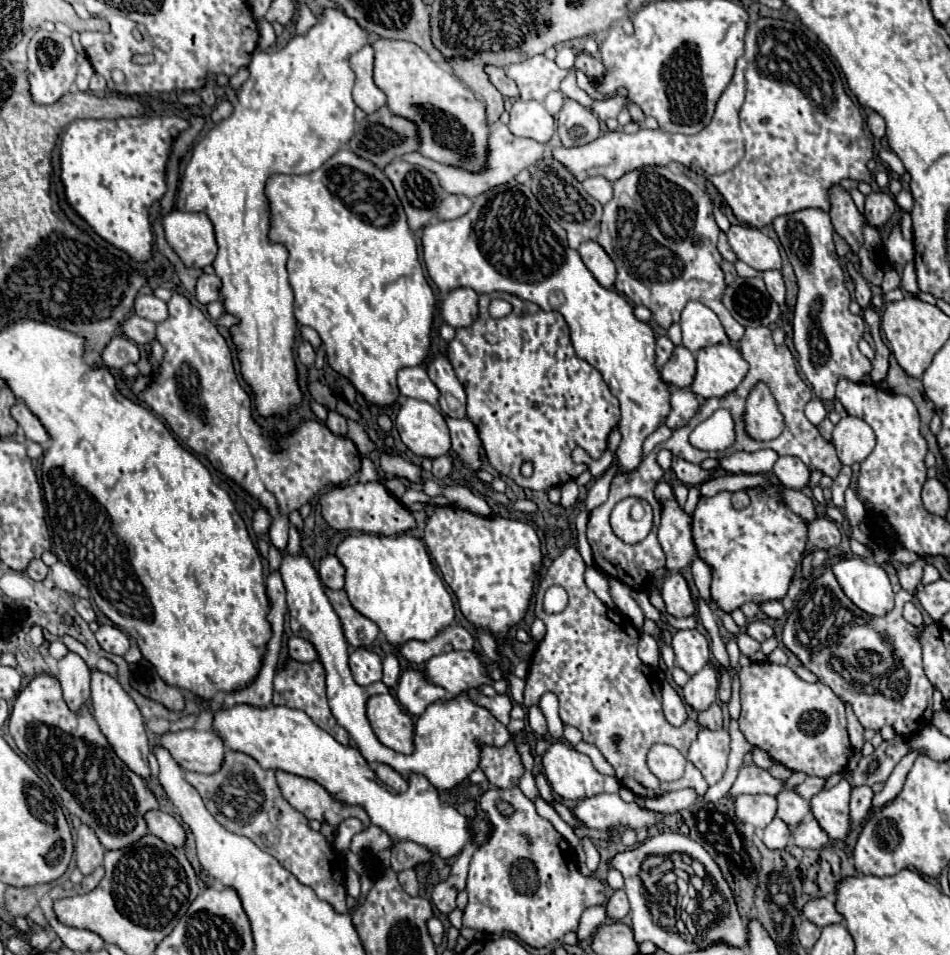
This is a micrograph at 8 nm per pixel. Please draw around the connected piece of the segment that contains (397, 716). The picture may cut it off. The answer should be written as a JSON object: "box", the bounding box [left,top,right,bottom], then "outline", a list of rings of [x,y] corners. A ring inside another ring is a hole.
{"box":[367,694,413,752],"outline":[[[391,694],[371,696],[367,718],[381,744],[395,752],[413,752],[413,722]]]}

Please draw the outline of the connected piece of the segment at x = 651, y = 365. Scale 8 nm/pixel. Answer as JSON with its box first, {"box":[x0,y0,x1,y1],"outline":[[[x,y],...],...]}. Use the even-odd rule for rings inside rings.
{"box":[421,180,671,472],"outline":[[[511,180],[503,186],[487,190],[485,194],[479,194],[475,198],[473,208],[465,216],[427,224],[423,228],[421,244],[423,244],[423,260],[425,260],[427,274],[443,294],[461,286],[473,288],[477,294],[509,292],[523,300],[539,304],[543,310],[551,308],[549,296],[553,292],[561,292],[565,296],[565,302],[559,306],[559,312],[565,316],[569,324],[571,342],[577,356],[601,372],[603,380],[621,402],[619,432],[623,438],[617,448],[617,460],[621,466],[619,472],[629,472],[637,468],[641,462],[641,446],[645,438],[665,422],[671,410],[669,384],[663,382],[659,368],[655,366],[655,334],[645,322],[639,322],[633,316],[631,304],[621,294],[603,288],[593,278],[593,274],[587,270],[577,250],[567,248],[565,230],[561,230],[561,226],[557,226],[557,222],[553,222],[553,218],[545,214],[543,206],[537,202],[531,188]]]}

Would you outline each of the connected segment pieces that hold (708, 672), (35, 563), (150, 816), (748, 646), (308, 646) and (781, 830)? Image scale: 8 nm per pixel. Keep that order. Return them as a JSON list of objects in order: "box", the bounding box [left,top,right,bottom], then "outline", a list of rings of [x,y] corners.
[{"box":[683,664,719,712],"outline":[[[707,664],[701,672],[693,674],[689,678],[689,682],[683,686],[683,696],[685,702],[695,710],[695,712],[703,712],[707,710],[713,702],[717,702],[717,686],[719,686],[719,678],[717,678],[717,670]]]},{"box":[25,560,49,580],"outline":[[[31,560],[29,566],[27,566],[27,570],[25,570],[25,574],[27,574],[31,580],[43,580],[43,578],[47,576],[47,572],[49,572],[49,568],[45,566],[43,560]]]},{"box":[145,810,185,848],"outline":[[[149,810],[145,812],[145,822],[147,822],[147,830],[157,838],[161,838],[165,844],[177,848],[185,844],[185,832],[171,814],[165,814],[161,810]]]},{"box":[737,632,761,656],"outline":[[[741,632],[741,634],[739,634],[737,644],[739,644],[739,650],[741,650],[741,654],[743,654],[743,656],[753,656],[753,654],[761,648],[761,644],[759,644],[757,640],[749,638],[745,632]]]},{"box":[287,636,317,662],"outline":[[[291,636],[287,640],[287,648],[289,648],[289,656],[297,662],[313,662],[317,660],[317,652],[313,648],[311,642],[299,638],[299,636]]]},{"box":[763,818,791,848],"outline":[[[773,818],[773,822],[763,830],[763,844],[767,848],[785,848],[791,832],[789,826],[781,818]]]}]

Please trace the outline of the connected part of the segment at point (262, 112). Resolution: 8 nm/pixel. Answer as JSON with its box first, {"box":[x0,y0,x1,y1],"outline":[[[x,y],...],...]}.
{"box":[177,8,369,418],"outline":[[[325,8],[321,12],[321,16],[317,18],[315,26],[309,28],[309,32],[305,34],[297,34],[293,36],[287,46],[279,52],[263,52],[263,50],[257,50],[251,58],[251,64],[249,64],[249,78],[243,82],[243,86],[237,90],[237,104],[233,106],[233,114],[227,118],[227,120],[221,120],[213,130],[207,132],[207,136],[197,142],[193,146],[193,156],[185,168],[185,174],[181,178],[181,186],[179,186],[179,194],[177,194],[177,208],[179,210],[185,210],[185,212],[203,212],[209,216],[209,220],[213,222],[215,226],[215,240],[217,240],[217,256],[213,260],[213,268],[215,268],[215,274],[221,278],[223,286],[221,286],[221,298],[223,298],[223,308],[227,314],[235,316],[239,322],[235,326],[229,328],[231,332],[231,340],[237,348],[237,356],[239,356],[239,364],[241,364],[241,376],[243,380],[249,384],[251,392],[253,392],[253,406],[255,410],[263,416],[263,418],[269,418],[269,416],[279,416],[279,418],[285,418],[291,408],[297,408],[301,402],[303,402],[303,392],[299,388],[299,382],[297,382],[297,364],[295,364],[295,354],[293,354],[293,342],[295,342],[295,332],[297,332],[297,320],[293,316],[293,290],[289,286],[289,280],[287,280],[287,270],[285,270],[285,262],[287,262],[287,250],[285,246],[281,244],[271,244],[267,242],[267,232],[269,232],[269,202],[265,198],[265,182],[267,182],[267,176],[269,174],[275,174],[275,172],[289,172],[289,174],[299,174],[299,172],[313,172],[317,170],[325,160],[329,160],[337,150],[341,150],[353,136],[355,132],[355,118],[353,118],[353,112],[355,112],[355,102],[351,98],[351,90],[353,90],[353,82],[355,82],[355,74],[353,70],[349,68],[349,56],[353,52],[357,52],[359,48],[363,48],[365,44],[369,42],[369,34],[367,30],[363,30],[353,18],[349,18],[341,8]]]}

